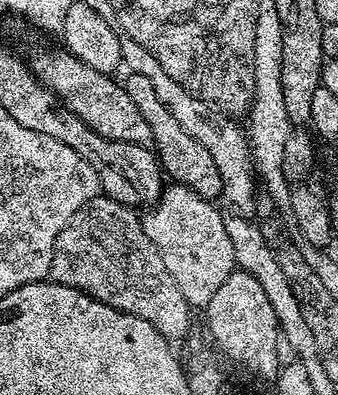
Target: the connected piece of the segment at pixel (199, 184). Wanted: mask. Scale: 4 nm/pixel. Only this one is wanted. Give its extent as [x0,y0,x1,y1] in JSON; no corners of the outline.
[123,72,223,201]

